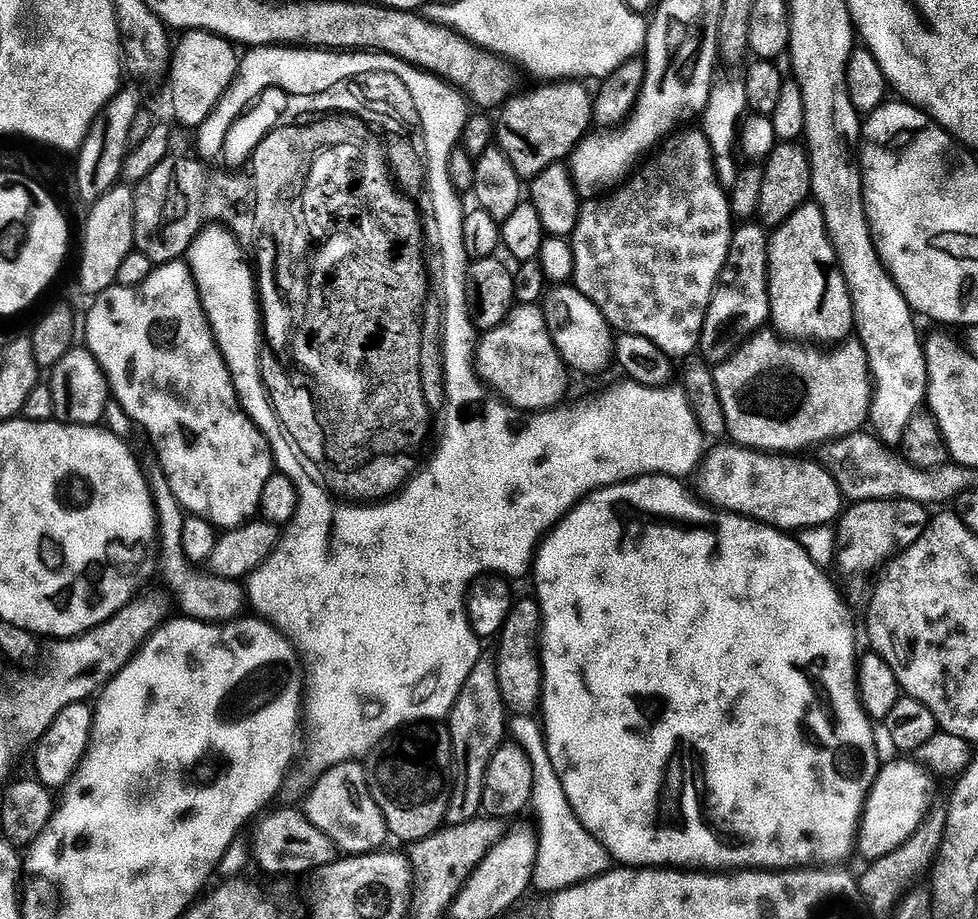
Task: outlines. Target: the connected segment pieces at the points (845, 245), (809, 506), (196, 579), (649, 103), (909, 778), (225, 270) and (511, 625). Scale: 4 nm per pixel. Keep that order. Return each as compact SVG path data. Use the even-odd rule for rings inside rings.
M834 148L826 154L815 154L812 173L812 196L824 208L829 218L829 235L834 239L836 258L840 269L844 272L847 286L851 290L852 304L855 310L855 329L857 337L867 352L868 365L871 367L873 379L873 401L870 422L874 426L875 435L888 447L899 447L907 435L910 425L917 419L920 406L927 401L928 395L928 362L924 356L921 336L916 328L916 314L905 299L895 280L888 275L884 261L880 259L878 245L873 231L869 228L855 228L856 220L848 213L848 204L844 201L844 192L836 181L836 171L841 167L838 153Z
M729 447L712 456L712 496L721 509L781 530L819 528L839 521L845 511L846 496L841 481L837 477L835 480L822 465L812 460L800 460L804 458L795 455Z
M154 464L152 468L149 467L147 471L148 486L152 494L152 504L155 506L156 520L157 520L157 550L158 564L160 566L160 574L174 596L177 604L180 606L182 612L181 615L189 620L202 621L204 623L211 624L223 624L231 623L237 619L243 612L242 608L246 606L246 594L243 587L231 577L220 578L218 576L212 576L210 574L204 574L197 565L192 564L188 558L186 558L186 552L182 545L182 533L183 527L187 520L186 513L174 496L174 492L170 489L169 480L165 476L165 472L161 466Z
M708 46L706 56L702 52L698 58L692 58L690 54L686 54L686 58L680 58L670 72L662 94L658 94L658 88L643 88L635 110L623 124L598 130L600 132L591 133L581 141L570 157L572 178L581 199L597 199L604 191L621 185L658 145L683 127L682 124L690 121L697 112L699 115L705 111L716 84L716 78L710 74L710 50L712 48ZM684 64L686 72L682 72Z
M900 758L893 764L885 763L876 776L872 793L864 803L864 814L858 833L858 852L865 856L865 861L878 860L898 850L918 830L918 826L933 807L933 777L919 764L908 758Z
M211 226L205 228L193 242L186 255L186 263L196 280L200 301L208 315L222 358L232 375L234 390L238 394L244 413L259 428L268 428L268 432L283 432L284 428L276 416L275 406L263 384L260 365L261 301L258 299L258 283L253 265L244 261L244 255L245 249L228 228ZM224 300L236 300L236 308L240 308L240 312L216 312L216 308L220 308Z
M535 598L529 600L517 599L513 603L510 614L506 618L506 626L498 637L500 649L494 653L496 673L498 674L498 686L504 695L505 705L512 710L532 710L541 703L544 695L544 666L542 663L542 617L540 614L540 602Z

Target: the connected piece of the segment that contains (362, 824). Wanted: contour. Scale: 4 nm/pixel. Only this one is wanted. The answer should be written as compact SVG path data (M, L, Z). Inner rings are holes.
M361 761L344 762L328 769L309 789L306 798L302 804L305 816L343 855L365 856L387 845L388 823L370 792L367 769Z

